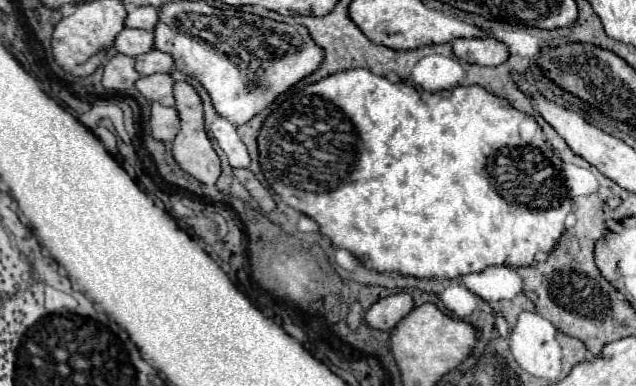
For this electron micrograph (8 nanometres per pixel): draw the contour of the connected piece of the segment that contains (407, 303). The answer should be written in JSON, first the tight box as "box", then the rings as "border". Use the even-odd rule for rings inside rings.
{"box":[365,292,415,330],"border":[[[407,292],[387,296],[369,308],[369,312],[365,314],[365,322],[377,330],[393,330],[413,308],[415,302]]]}

